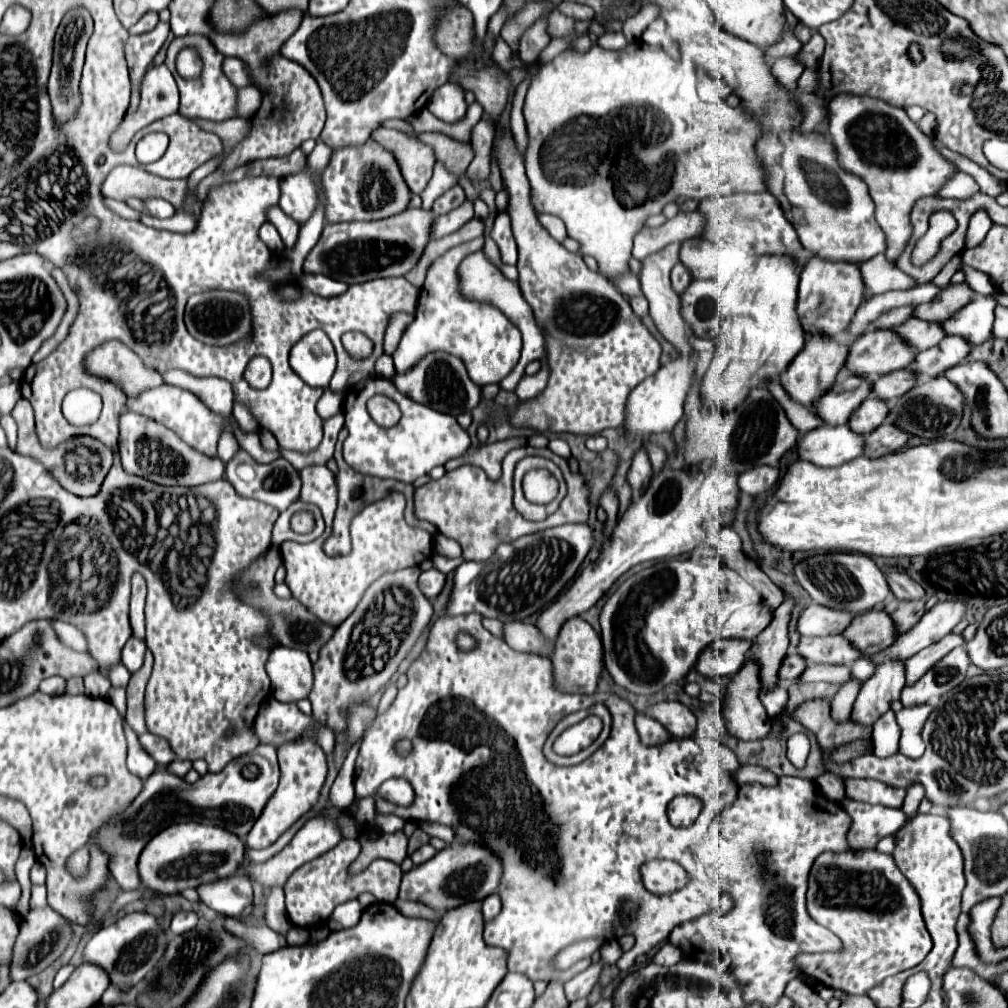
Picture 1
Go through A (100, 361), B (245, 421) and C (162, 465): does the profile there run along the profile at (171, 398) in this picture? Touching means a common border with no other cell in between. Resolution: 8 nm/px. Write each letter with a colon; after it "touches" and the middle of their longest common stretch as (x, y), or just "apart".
A: touches (142, 390)
B: touches (242, 427)
C: touches (171, 431)

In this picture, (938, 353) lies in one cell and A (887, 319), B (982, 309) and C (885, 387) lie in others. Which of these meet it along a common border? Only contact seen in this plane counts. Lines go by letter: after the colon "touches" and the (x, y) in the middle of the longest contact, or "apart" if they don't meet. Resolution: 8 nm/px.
A: apart
B: touches (960, 338)
C: touches (912, 373)

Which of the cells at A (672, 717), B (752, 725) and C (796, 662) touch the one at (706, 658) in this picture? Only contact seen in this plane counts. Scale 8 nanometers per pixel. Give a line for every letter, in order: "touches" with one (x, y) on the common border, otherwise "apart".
A: apart
B: touches (740, 667)
C: apart

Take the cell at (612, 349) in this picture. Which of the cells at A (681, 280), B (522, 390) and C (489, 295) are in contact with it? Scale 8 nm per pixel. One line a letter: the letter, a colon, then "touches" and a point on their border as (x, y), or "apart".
A: apart
B: touches (545, 384)
C: touches (534, 318)

